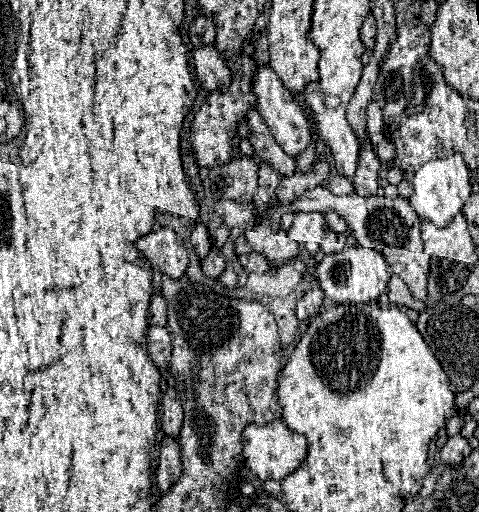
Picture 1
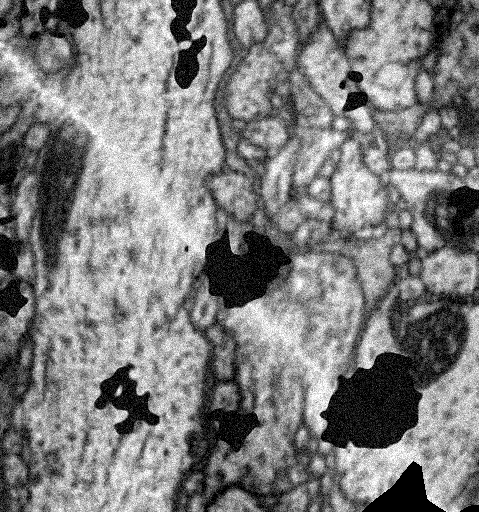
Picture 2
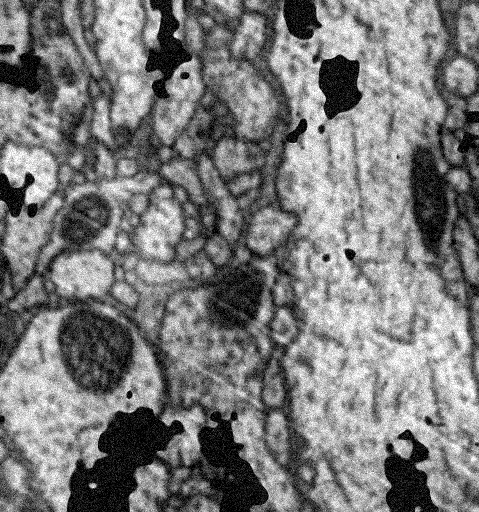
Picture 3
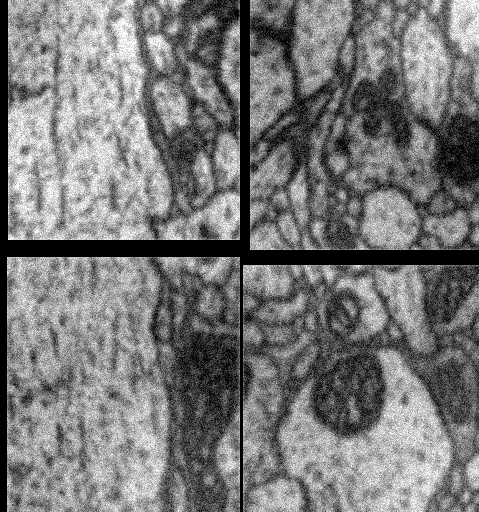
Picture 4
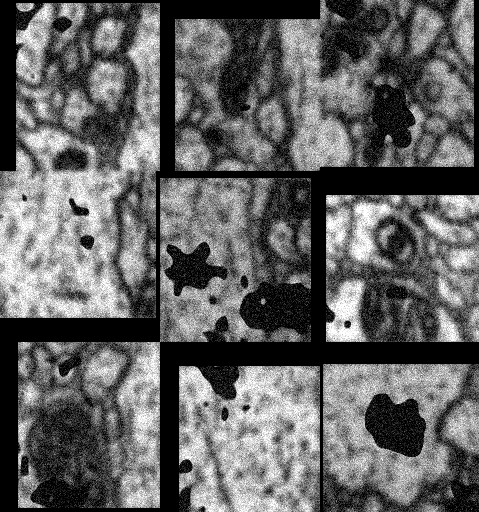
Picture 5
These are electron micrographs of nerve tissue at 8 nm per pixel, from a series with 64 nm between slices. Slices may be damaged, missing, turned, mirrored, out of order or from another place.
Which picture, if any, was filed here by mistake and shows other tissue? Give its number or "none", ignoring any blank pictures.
none

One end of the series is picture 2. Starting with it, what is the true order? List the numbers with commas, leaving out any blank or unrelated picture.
2, 3, 1, 4, 5

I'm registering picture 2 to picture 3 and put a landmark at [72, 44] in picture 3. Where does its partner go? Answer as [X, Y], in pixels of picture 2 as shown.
[451, 28]

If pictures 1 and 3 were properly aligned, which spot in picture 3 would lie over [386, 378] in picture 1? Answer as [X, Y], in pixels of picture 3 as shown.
[56, 376]

